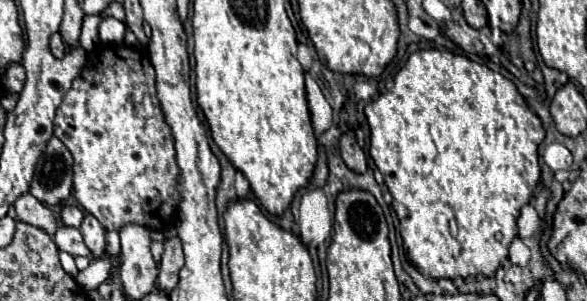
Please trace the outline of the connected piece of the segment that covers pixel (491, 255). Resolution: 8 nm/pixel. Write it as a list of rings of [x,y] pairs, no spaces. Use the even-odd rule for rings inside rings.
[[[423,49],[415,51],[407,65],[395,75],[395,85],[387,93],[379,95],[375,101],[367,103],[365,115],[371,127],[371,147],[369,153],[377,165],[377,169],[383,173],[383,181],[389,187],[389,193],[393,195],[393,209],[399,217],[399,233],[403,237],[405,251],[409,255],[409,261],[417,267],[419,273],[433,279],[467,279],[467,277],[493,277],[495,271],[507,261],[509,257],[509,243],[517,237],[517,217],[523,205],[529,203],[533,197],[533,191],[537,189],[541,181],[541,169],[539,169],[539,157],[537,147],[545,139],[545,129],[541,119],[531,111],[523,95],[517,91],[515,83],[505,79],[501,73],[491,71],[485,65],[479,65],[467,57],[453,55],[449,51],[437,51],[437,49]]]

